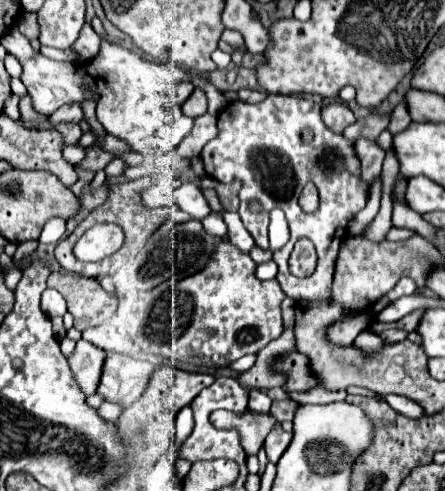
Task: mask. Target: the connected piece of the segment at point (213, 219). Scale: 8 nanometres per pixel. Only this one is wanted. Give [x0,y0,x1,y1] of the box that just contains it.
[203,214,227,238]

